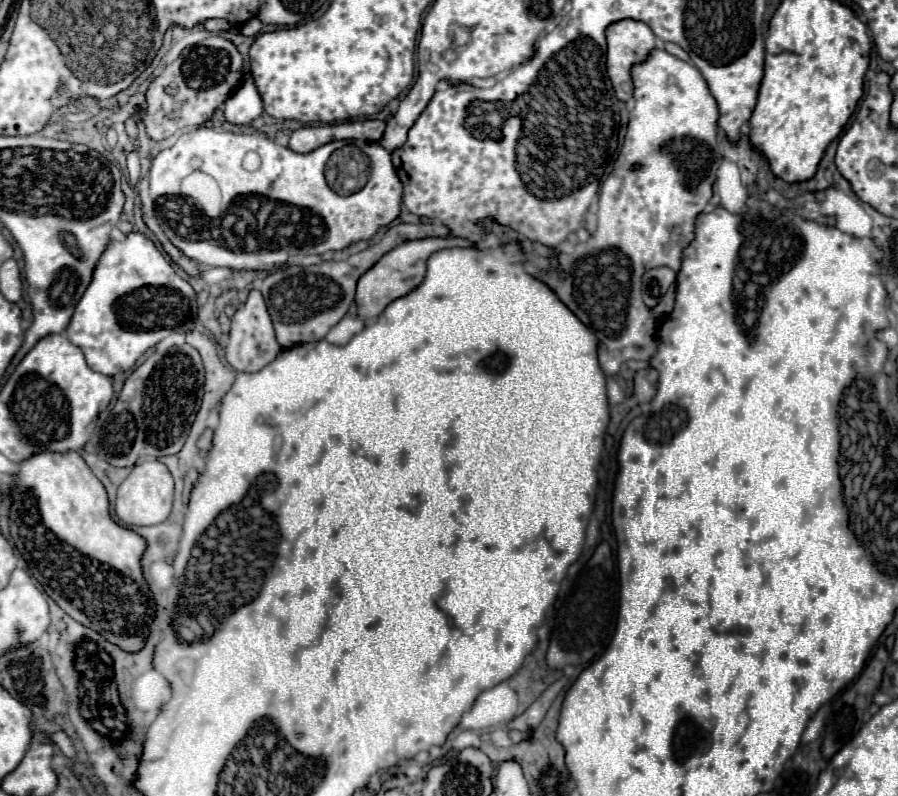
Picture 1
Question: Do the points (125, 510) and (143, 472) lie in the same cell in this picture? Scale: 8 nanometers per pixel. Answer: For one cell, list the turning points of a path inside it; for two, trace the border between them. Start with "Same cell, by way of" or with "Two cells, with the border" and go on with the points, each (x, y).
Same cell, by way of (136, 490)

